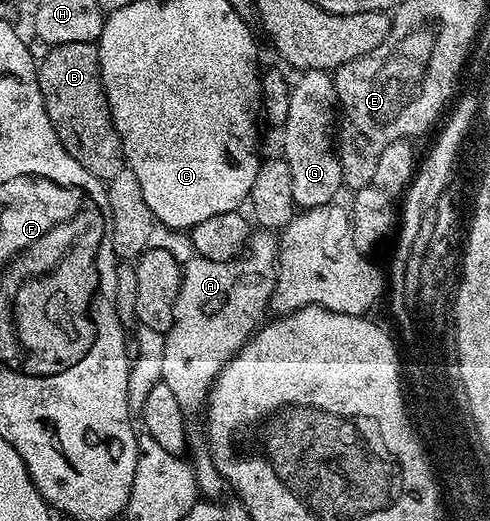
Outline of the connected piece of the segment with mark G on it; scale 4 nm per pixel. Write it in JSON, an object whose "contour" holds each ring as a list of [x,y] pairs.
{"contour":[[[306,70],[300,75],[298,82],[292,83],[289,95],[291,108],[287,111],[287,120],[283,127],[281,142],[285,145],[283,157],[287,168],[291,168],[291,192],[293,201],[298,207],[310,210],[319,204],[327,204],[342,193],[341,165],[335,149],[335,111],[338,109],[337,93],[333,87],[333,76],[328,70]]]}

